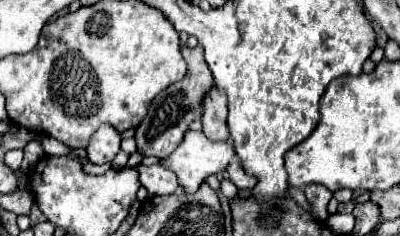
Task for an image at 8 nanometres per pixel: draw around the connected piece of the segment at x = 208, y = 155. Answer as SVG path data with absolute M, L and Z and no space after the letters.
M187 132L185 142L164 158L162 165L177 174L187 192L195 192L209 174L217 174L235 156L229 142L211 142L203 132Z

